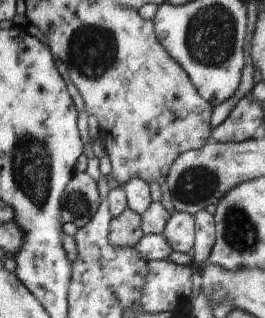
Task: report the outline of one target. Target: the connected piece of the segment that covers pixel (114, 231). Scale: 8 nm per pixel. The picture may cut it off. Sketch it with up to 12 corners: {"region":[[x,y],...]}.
{"region":[[127,208],[112,218],[108,242],[134,248],[143,237],[142,217]]}

